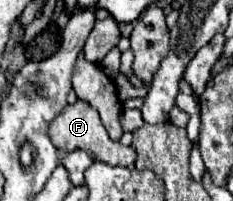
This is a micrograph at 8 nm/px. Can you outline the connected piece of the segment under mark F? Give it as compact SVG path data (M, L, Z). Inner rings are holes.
M77 99L73 105L67 105L49 125L49 137L53 141L53 145L67 153L67 151L73 151L73 149L83 149L85 153L89 153L95 161L103 161L107 165L121 165L121 167L133 167L135 159L137 159L137 153L133 147L125 147L121 145L119 141L113 141L105 127L101 125L99 121L99 113L97 109L93 109L87 101L81 101Z

